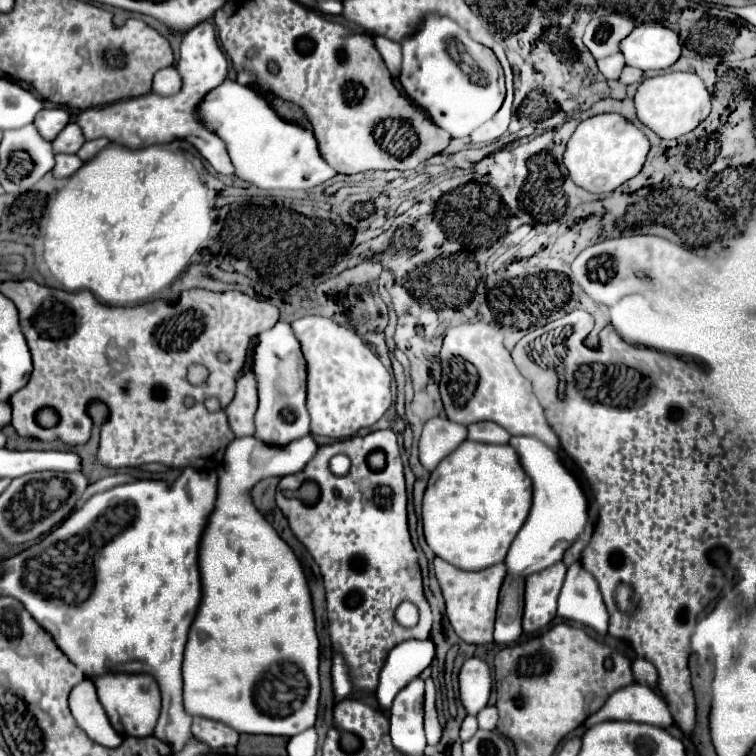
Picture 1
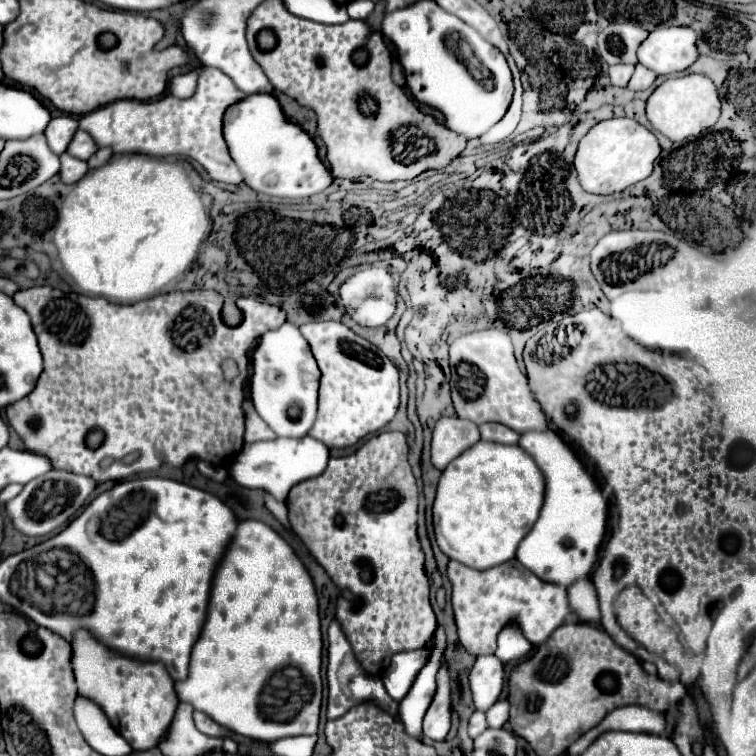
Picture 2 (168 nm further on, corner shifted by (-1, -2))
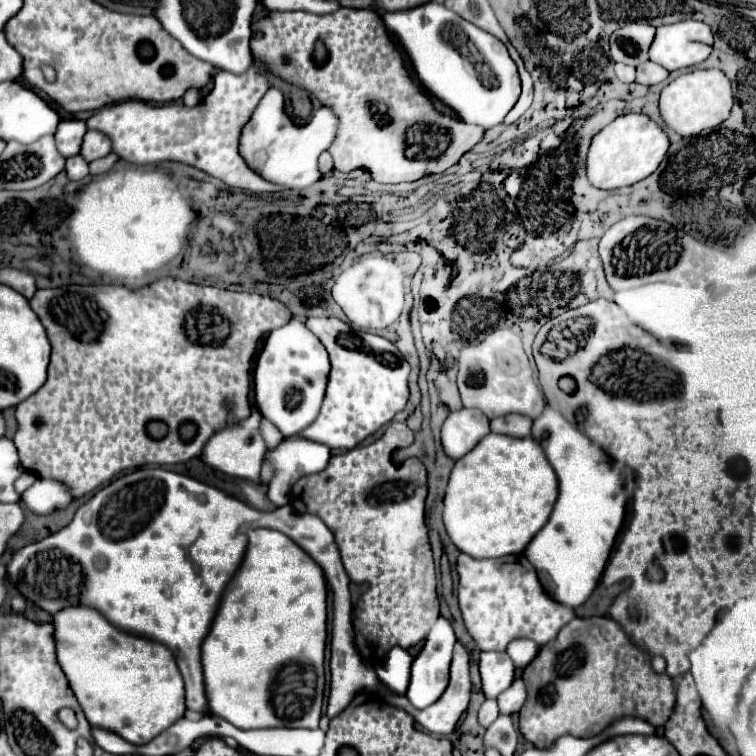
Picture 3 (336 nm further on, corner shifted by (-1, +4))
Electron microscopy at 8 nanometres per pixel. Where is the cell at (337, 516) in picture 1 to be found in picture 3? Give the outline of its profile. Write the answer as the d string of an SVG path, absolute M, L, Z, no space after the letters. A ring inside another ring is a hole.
M391 422L379 440L333 456L323 472L302 477L291 491L293 499L299 498L307 512L319 516L335 534L349 578L369 584L353 610L353 630L361 656L371 664L383 660L393 646L407 650L421 642L439 618L435 566L423 516L427 472L415 458L401 464L391 460L397 448L411 444L413 432L401 422Z

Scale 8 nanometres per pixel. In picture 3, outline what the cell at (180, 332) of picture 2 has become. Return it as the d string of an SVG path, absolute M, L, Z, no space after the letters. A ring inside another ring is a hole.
M163 278L139 290L129 290L125 286L45 288L45 290L37 290L37 294L29 300L29 304L47 330L47 338L51 342L51 362L49 362L47 382L35 394L31 394L31 398L27 398L25 402L19 402L15 410L19 430L13 442L19 450L21 464L27 470L31 470L35 476L41 476L41 478L55 478L65 482L71 488L75 498L81 498L83 494L109 482L121 470L139 468L145 464L179 464L193 456L201 456L205 442L209 442L209 438L217 434L217 430L223 430L225 426L235 426L237 422L245 420L249 416L249 368L251 368L251 358L257 350L257 342L273 328L279 328L291 320L289 308L269 296L261 296L257 292L229 292L215 286L189 284L177 278ZM91 306L97 306L97 312L101 314L105 312L105 320L101 318L101 328L95 328L97 326L95 322L99 322L97 320L99 314L93 314L95 308Z

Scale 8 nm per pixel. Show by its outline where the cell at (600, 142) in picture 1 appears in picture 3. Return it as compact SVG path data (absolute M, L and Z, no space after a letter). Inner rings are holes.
M623 114L593 136L587 152L587 178L595 188L615 190L631 186L657 170L669 148L667 134L645 114Z

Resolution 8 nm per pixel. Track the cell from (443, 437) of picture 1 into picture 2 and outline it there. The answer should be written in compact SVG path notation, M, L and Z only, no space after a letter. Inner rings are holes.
M441 418L435 424L431 440L431 462L435 468L443 470L461 452L471 448L481 440L479 426L463 418Z

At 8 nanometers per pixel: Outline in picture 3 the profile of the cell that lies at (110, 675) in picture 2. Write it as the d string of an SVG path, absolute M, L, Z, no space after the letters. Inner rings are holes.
M71 606L57 612L53 616L53 626L57 642L57 660L91 726L117 732L133 744L147 744L185 714L183 678L179 674L173 654L165 646L113 628L97 610L87 606Z

